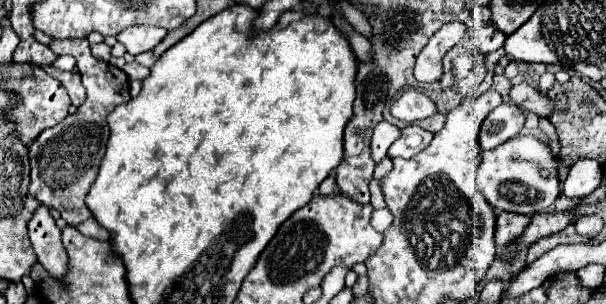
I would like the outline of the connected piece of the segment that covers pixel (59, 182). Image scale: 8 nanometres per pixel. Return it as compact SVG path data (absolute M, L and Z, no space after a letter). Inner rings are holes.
M54 39L50 43L50 49L56 55L68 53L76 59L76 67L82 75L82 83L86 87L86 101L76 109L74 115L68 115L58 125L46 129L40 133L40 137L30 145L30 185L28 191L44 205L54 207L60 211L62 219L76 227L78 223L92 217L90 209L86 207L84 199L90 189L90 185L96 179L96 171L100 167L100 161L106 151L108 141L108 125L106 115L112 113L120 103L126 103L130 99L128 93L128 75L106 63L96 59L90 53L88 39Z

